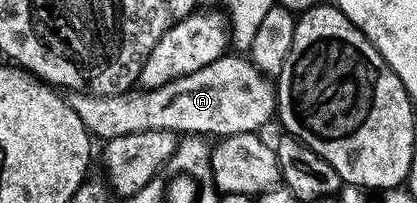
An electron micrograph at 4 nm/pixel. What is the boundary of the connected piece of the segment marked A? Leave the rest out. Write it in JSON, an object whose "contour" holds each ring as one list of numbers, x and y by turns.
{"contour":[[228,53,205,65,205,69,197,69,185,77,177,77,160,87,132,89,121,95,81,95,72,94,69,99,71,108,81,117,88,131,96,140,106,141,113,137,121,137,125,133,141,133,142,131,173,131,186,133,188,136,224,137,233,134,249,134,262,132,262,127,277,115,277,87,268,76,262,75,250,58]]}

